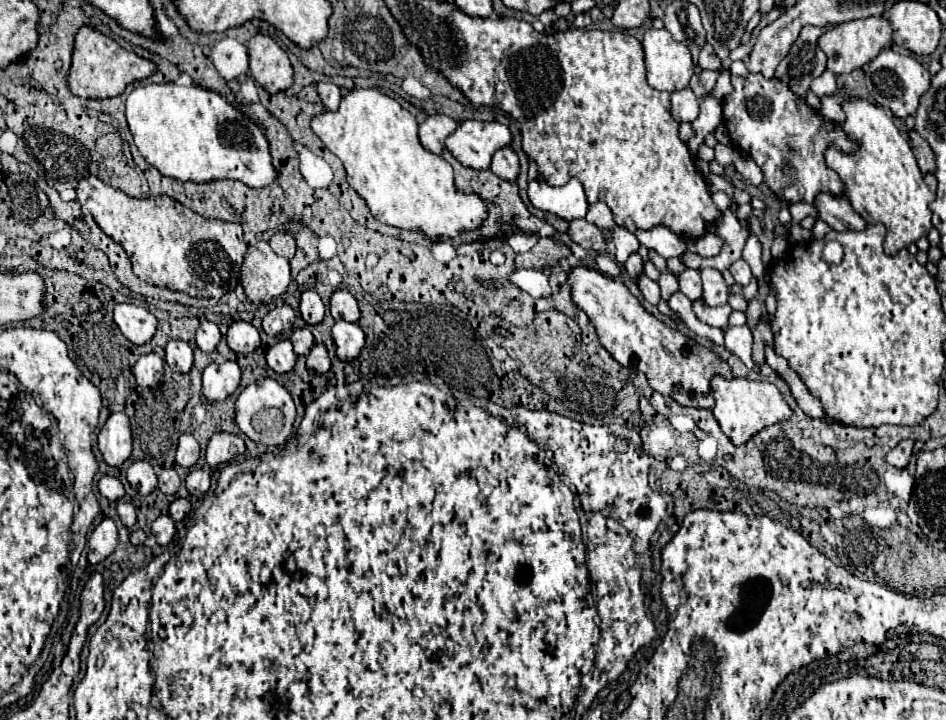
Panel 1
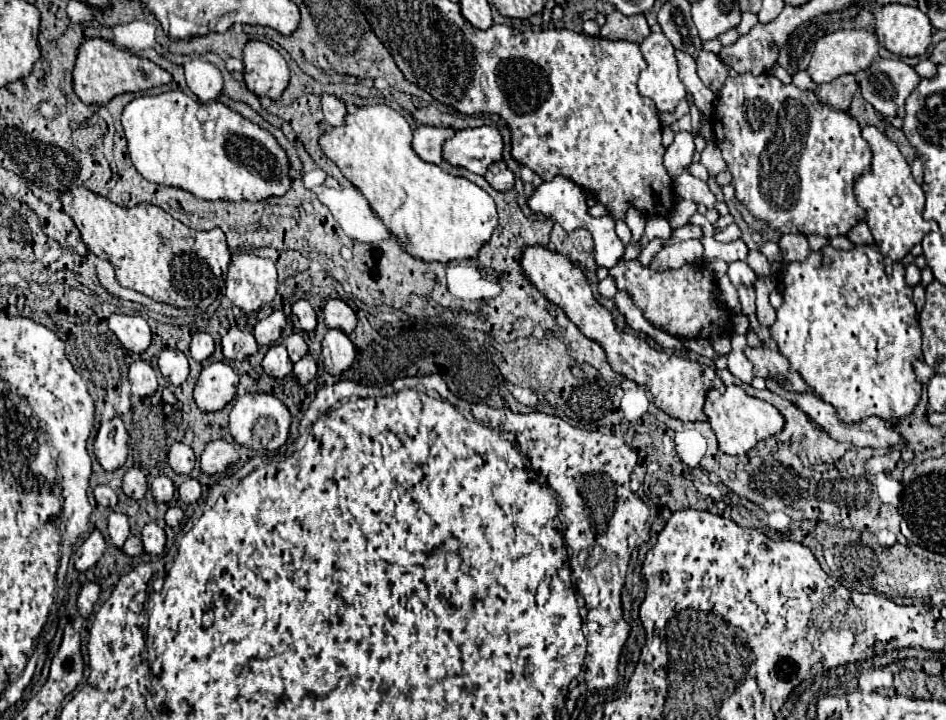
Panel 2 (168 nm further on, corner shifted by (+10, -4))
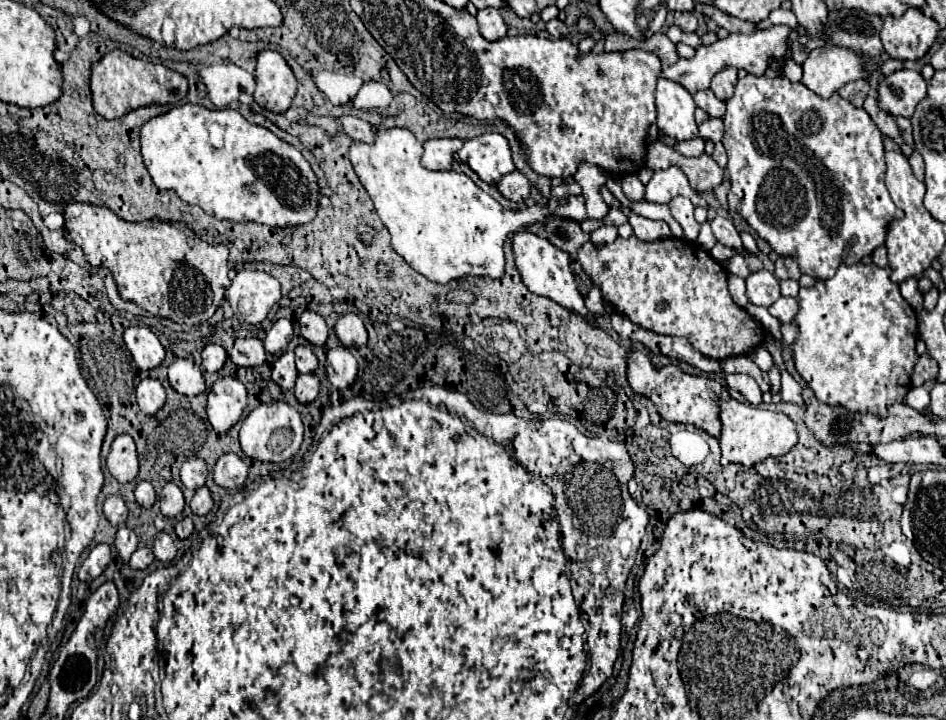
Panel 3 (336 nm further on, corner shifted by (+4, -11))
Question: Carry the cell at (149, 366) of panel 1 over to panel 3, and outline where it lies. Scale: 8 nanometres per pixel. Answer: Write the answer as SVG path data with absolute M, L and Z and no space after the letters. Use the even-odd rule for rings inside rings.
M145 378L137 384L137 404L143 414L153 416L165 404L165 388L155 378Z

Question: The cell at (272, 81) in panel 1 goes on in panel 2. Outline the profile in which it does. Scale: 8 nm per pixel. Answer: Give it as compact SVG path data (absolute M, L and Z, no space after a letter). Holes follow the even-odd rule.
M249 41L243 49L243 79L257 97L279 99L289 83L289 67L277 49L261 41Z

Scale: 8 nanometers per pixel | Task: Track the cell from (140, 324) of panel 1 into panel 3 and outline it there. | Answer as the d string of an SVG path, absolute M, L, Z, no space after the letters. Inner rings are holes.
M133 326L127 328L123 334L125 346L129 348L135 364L141 370L157 368L165 358L165 348L157 340L157 336L147 326Z

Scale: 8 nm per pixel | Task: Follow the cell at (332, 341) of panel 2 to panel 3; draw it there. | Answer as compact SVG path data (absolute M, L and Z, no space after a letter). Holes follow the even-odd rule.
M339 346L339 348L333 348L333 350L327 352L325 370L327 370L329 382L335 388L345 390L345 388L353 386L353 382L355 382L357 360L355 360L355 356L345 346Z

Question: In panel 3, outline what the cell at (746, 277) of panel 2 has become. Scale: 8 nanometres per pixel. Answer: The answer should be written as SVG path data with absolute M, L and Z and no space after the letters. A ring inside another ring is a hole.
M759 270L751 274L747 278L747 296L749 296L749 302L769 308L781 296L777 278L767 270Z

